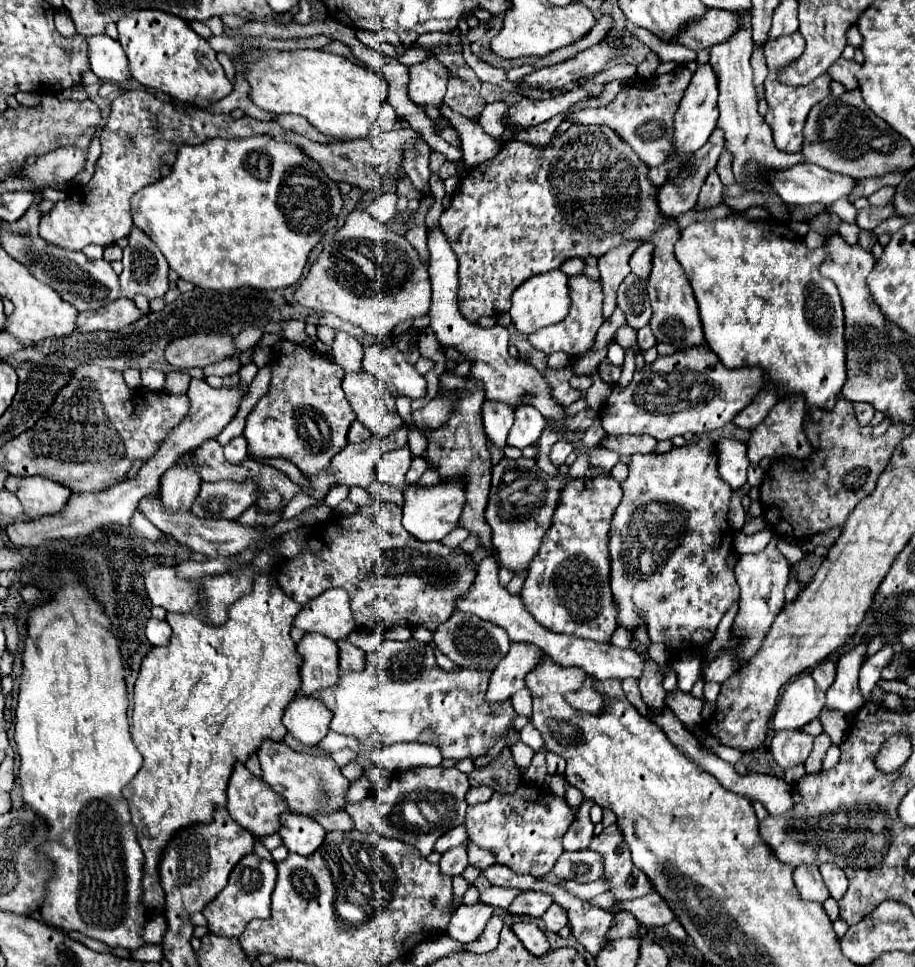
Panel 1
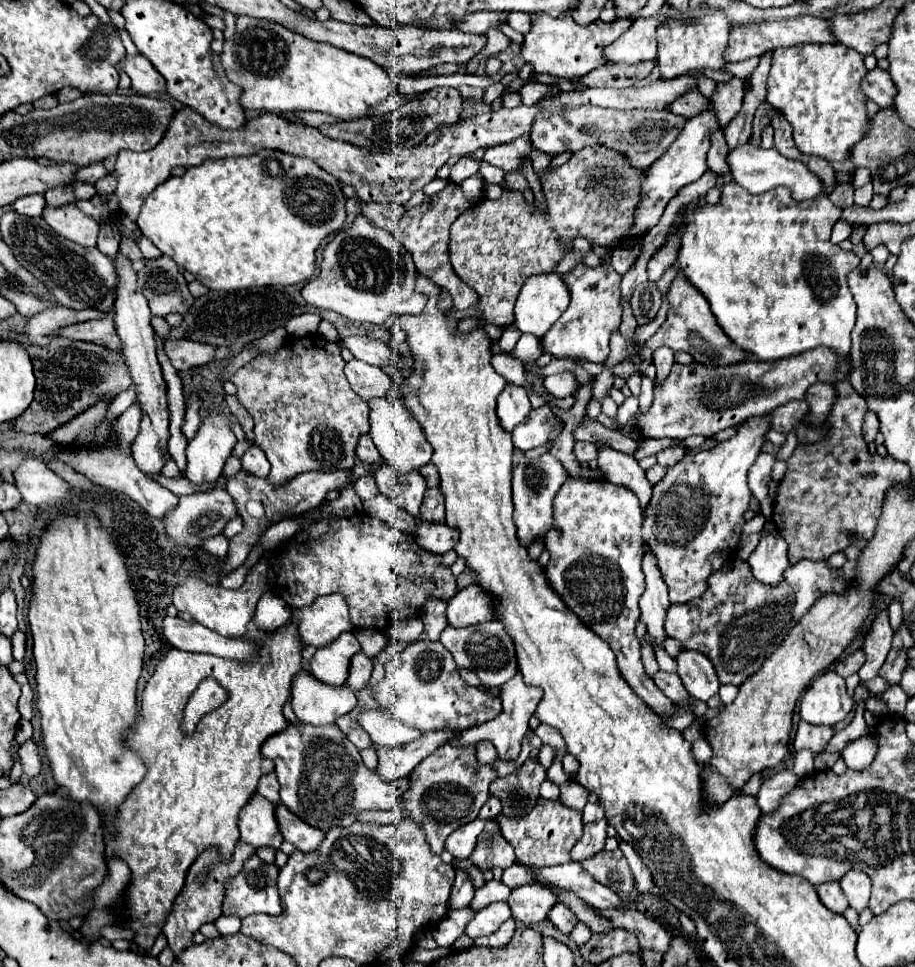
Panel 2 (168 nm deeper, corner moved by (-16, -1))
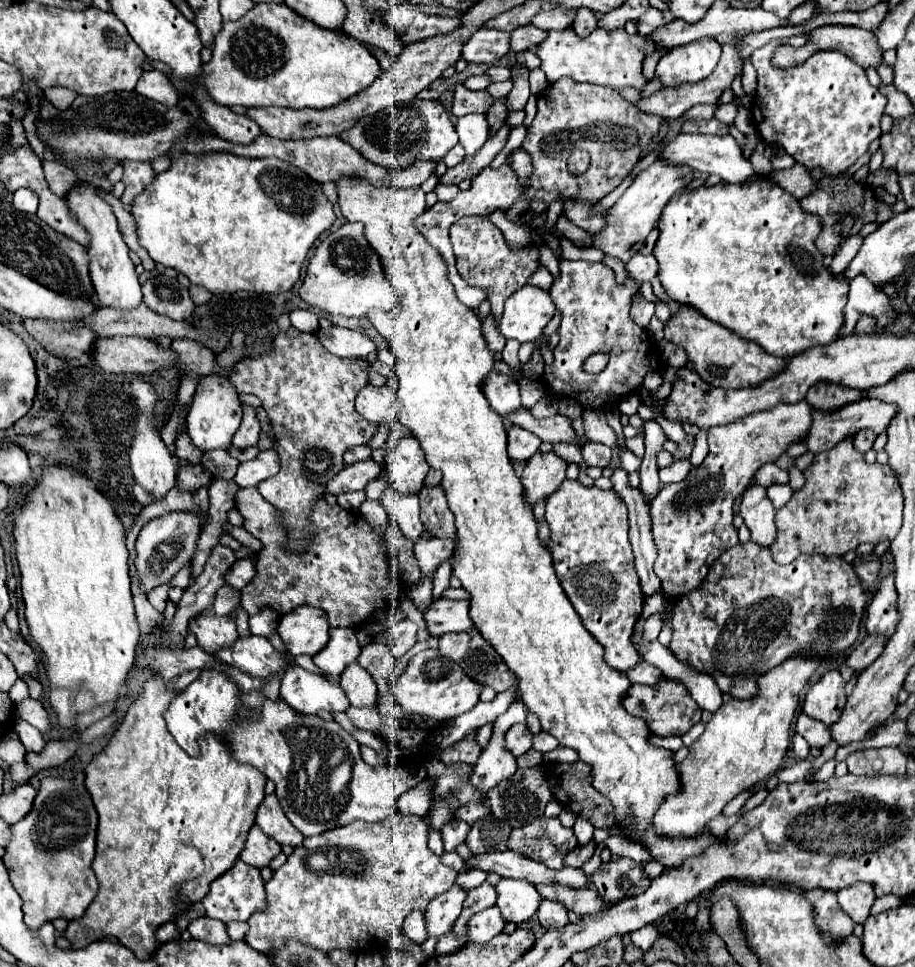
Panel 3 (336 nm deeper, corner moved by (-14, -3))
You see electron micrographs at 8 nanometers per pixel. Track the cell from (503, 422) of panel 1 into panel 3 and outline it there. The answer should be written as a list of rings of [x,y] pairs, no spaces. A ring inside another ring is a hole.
[[[496,369],[490,371],[490,377],[486,377],[486,381],[482,383],[482,393],[486,393],[492,409],[502,417],[520,407],[518,383],[512,377],[498,373]]]

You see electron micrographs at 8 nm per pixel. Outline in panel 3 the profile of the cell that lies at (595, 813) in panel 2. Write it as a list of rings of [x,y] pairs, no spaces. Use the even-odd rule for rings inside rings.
[[[578,817],[576,823],[574,823],[574,835],[578,839],[578,845],[586,845],[592,841],[592,833],[594,833],[594,827],[590,821]]]

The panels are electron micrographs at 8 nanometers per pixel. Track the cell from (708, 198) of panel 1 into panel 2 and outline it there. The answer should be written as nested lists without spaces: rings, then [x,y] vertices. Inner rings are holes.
[[[716,131],[712,135],[712,147],[708,151],[708,167],[712,167],[718,175],[728,177],[730,175],[730,167],[728,167],[728,147],[724,143],[724,135],[722,131]]]

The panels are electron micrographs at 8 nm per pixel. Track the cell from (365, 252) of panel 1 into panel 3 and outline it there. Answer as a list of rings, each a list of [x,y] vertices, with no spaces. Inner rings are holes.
[[[344,223],[318,243],[316,253],[306,267],[306,277],[300,285],[300,297],[320,311],[332,315],[340,313],[346,317],[364,317],[372,309],[388,311],[398,301],[384,275],[380,257],[372,251],[364,237],[362,223]]]

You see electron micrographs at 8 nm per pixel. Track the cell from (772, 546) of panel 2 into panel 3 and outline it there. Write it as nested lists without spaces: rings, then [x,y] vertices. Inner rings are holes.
[[[750,487],[742,495],[740,503],[740,517],[744,519],[744,525],[752,531],[752,541],[770,547],[776,539],[776,527],[774,527],[774,505],[766,495],[766,487]]]

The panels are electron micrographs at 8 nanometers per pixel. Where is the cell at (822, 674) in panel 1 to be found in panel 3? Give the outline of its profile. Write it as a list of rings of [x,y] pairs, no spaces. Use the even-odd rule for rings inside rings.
[[[868,635],[862,643],[858,643],[854,647],[854,651],[846,657],[844,663],[848,667],[852,667],[854,671],[866,669],[870,663],[874,663],[882,655],[886,641],[888,641],[888,637],[872,637],[872,635]]]

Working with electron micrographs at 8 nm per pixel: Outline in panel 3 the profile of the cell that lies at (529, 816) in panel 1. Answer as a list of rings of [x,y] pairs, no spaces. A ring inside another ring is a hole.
[[[540,817],[526,827],[514,829],[508,837],[508,849],[522,853],[550,869],[562,869],[564,857],[576,847],[572,829],[562,827],[560,819]]]

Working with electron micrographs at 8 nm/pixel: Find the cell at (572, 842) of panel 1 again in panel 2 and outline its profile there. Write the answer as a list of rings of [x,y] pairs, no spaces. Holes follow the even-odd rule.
[[[606,819],[584,825],[584,833],[582,833],[580,841],[576,841],[576,847],[572,847],[572,859],[582,861],[582,859],[588,859],[588,857],[596,855],[598,851],[602,851],[604,841],[606,841],[606,829],[608,829]]]

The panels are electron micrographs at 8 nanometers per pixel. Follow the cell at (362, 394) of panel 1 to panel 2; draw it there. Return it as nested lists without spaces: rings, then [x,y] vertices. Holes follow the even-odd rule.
[[[376,397],[376,399],[368,401],[368,407],[370,407],[372,441],[376,443],[381,457],[388,465],[392,465],[396,471],[414,471],[430,461],[432,447],[426,441],[426,435],[424,435],[420,423],[416,423],[416,419],[412,419],[412,413],[404,405],[394,403],[388,397]]]

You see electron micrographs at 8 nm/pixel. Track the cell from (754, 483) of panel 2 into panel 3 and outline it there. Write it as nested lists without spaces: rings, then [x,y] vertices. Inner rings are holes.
[[[768,463],[764,465],[756,475],[756,485],[764,485],[764,487],[770,487],[770,485],[788,485],[788,473],[784,469],[780,469],[778,465],[774,463]]]

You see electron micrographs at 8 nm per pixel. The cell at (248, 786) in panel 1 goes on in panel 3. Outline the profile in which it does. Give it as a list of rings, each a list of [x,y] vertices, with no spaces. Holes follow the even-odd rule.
[[[256,825],[248,831],[248,839],[244,845],[244,851],[240,853],[240,859],[246,865],[252,867],[268,867],[268,863],[280,853],[280,845],[276,841],[272,841],[270,837],[266,837]]]

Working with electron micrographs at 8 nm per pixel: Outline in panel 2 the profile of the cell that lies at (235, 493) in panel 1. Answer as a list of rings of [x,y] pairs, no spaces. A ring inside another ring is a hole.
[[[214,487],[214,489],[204,491],[204,493],[192,493],[192,495],[180,497],[178,507],[168,513],[166,533],[170,535],[172,543],[176,543],[176,545],[196,547],[198,541],[222,533],[226,523],[234,517],[238,517],[238,511],[236,511],[232,495],[224,487]]]

